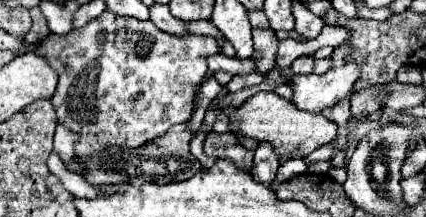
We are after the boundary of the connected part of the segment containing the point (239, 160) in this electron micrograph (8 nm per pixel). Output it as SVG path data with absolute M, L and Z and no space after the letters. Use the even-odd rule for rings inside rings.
M210 132L206 142L204 142L204 154L210 158L224 158L234 162L236 168L250 172L252 170L252 162L254 162L254 150L244 148L238 138L230 132L226 134L216 134Z

